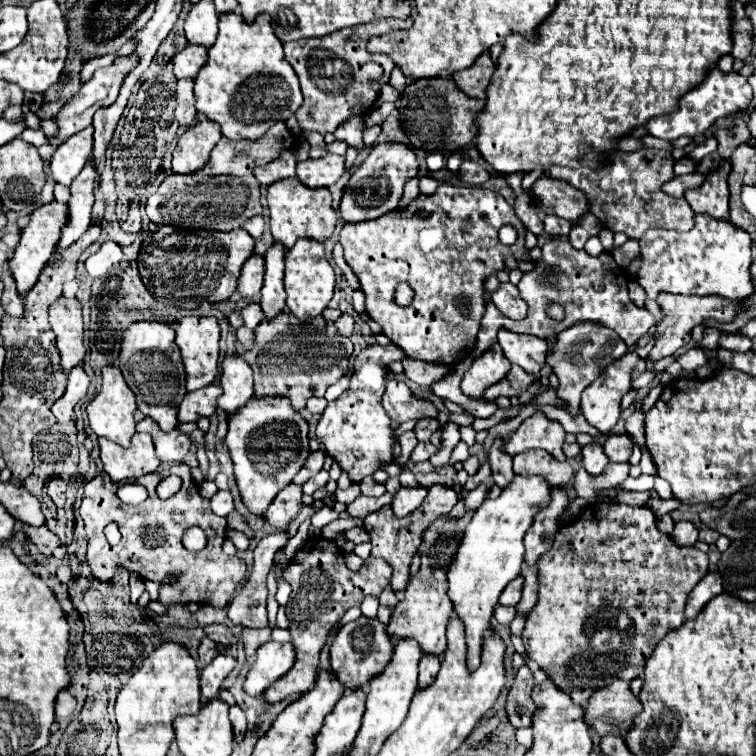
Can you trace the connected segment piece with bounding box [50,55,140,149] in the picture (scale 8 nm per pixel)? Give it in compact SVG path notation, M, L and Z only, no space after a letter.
M126 55L126 57L116 57L110 67L98 69L98 71L92 75L92 79L86 81L86 83L80 87L80 93L78 93L74 99L70 99L70 101L62 107L62 111L58 113L56 123L60 125L60 133L58 133L58 137L50 137L50 145L56 149L62 141L66 141L66 139L72 137L74 133L86 129L86 127L92 123L92 117L94 117L94 113L96 113L98 109L110 107L110 105L116 101L118 93L120 93L120 87L122 87L122 83L124 83L124 77L136 67L138 61L140 61L138 55Z

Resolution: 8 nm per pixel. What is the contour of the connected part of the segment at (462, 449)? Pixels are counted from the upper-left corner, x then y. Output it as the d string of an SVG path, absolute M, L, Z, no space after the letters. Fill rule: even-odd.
M460 441L460 443L454 447L448 465L456 465L456 463L462 463L462 461L466 461L466 459L468 459L468 445L466 445L464 441Z

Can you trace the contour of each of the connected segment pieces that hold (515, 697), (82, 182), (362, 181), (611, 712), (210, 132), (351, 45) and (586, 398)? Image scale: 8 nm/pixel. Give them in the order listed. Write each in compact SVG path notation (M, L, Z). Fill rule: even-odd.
M522 665L514 677L514 685L510 687L506 699L506 713L514 729L532 725L532 715L536 711L536 705L530 697L532 687L534 687L532 671L526 665Z
M90 157L84 169L80 171L80 175L76 177L76 181L72 181L70 185L70 191L72 191L72 197L68 201L70 219L68 219L68 225L62 229L62 237L56 253L60 253L60 249L64 247L70 247L88 229L96 185L98 185L98 171L96 171L94 157Z
M402 143L374 145L370 155L366 157L366 161L354 171L354 175L350 177L350 181L344 189L342 203L340 203L340 217L348 223L360 223L360 221L378 219L378 217L394 211L400 203L404 183L408 179L416 177L418 171L420 171L420 165L410 147L406 147ZM394 169L396 169L396 175L394 175Z
M612 681L608 687L592 693L584 721L598 735L624 735L632 727L632 717L640 713L640 701L632 695L626 681Z
M200 121L194 127L190 127L178 139L172 157L172 171L188 175L202 169L208 163L210 151L220 141L220 137L220 125L216 125L214 121Z
M410 17L406 21L386 19L368 25L364 39L356 35L356 29L342 29L340 33L330 33L328 37L320 39L284 43L286 61L294 67L304 93L304 103L296 111L302 131L318 131L322 135L334 133L346 119L354 115L368 115L374 107L374 101L378 99L380 87L388 83L390 71L394 69L388 55L372 55L366 51L368 37L406 29L408 25L412 25Z
M622 357L582 393L582 415L600 433L610 433L620 419L620 401L630 391L630 371L640 357Z

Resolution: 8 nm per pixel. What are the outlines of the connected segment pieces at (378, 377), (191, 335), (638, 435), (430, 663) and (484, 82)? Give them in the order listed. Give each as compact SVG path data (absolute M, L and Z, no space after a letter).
M356 357L350 389L342 393L336 401L328 403L316 427L318 441L324 445L326 453L340 465L340 469L348 473L352 483L360 483L364 477L372 475L382 465L394 461L392 447L396 435L390 427L390 417L382 407L386 373L388 369L384 363L366 357Z
M184 317L176 323L176 345L182 351L188 391L196 391L214 383L214 377L218 373L218 339L220 325L216 317Z
M636 409L628 419L626 419L626 431L632 437L632 441L638 447L646 447L646 435L644 435L644 413Z
M422 657L420 659L420 675L418 675L418 689L426 689L434 683L436 675L440 671L440 659L438 657Z
M484 53L476 59L476 63L472 67L456 73L454 81L468 97L484 99L484 93L486 93L486 87L490 85L492 73L494 73L494 63L492 63L490 55Z

